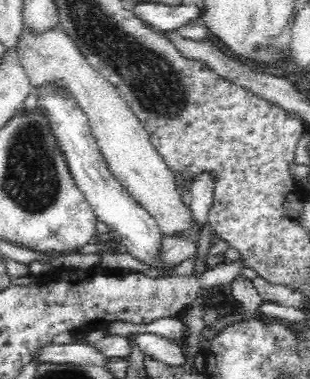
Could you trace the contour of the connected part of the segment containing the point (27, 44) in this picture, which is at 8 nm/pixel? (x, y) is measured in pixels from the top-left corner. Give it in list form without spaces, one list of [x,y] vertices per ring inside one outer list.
[[[60,28],[52,29],[52,32],[38,37],[38,40],[31,40],[31,36],[27,36],[27,32],[23,29],[19,49],[21,63],[26,67],[32,87],[53,77],[61,77],[62,81],[66,82],[66,87],[74,93],[75,99],[91,122],[93,133],[110,172],[149,213],[159,228],[159,235],[187,240],[192,249],[190,257],[194,258],[203,237],[201,235],[203,226],[181,198],[181,188],[175,180],[175,175],[178,174],[166,164],[151,141],[150,133],[132,113],[130,105],[117,93],[116,88],[104,81],[103,76],[87,63],[77,45],[71,38],[65,36]]]

